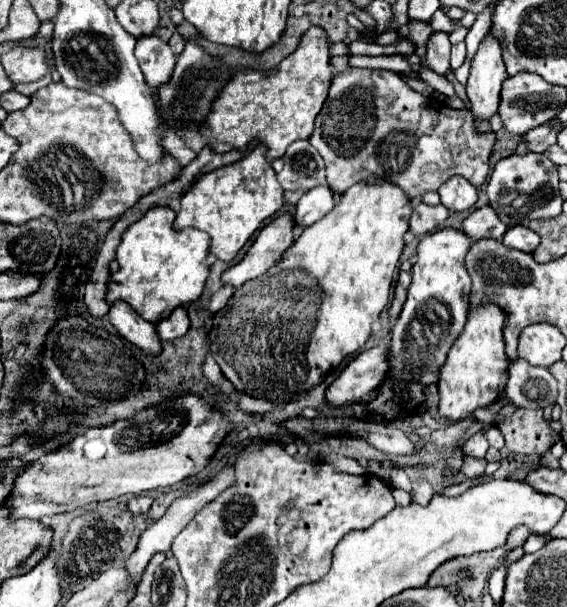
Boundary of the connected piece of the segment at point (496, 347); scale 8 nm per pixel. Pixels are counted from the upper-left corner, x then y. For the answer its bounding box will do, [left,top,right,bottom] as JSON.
[437,304,509,422]

